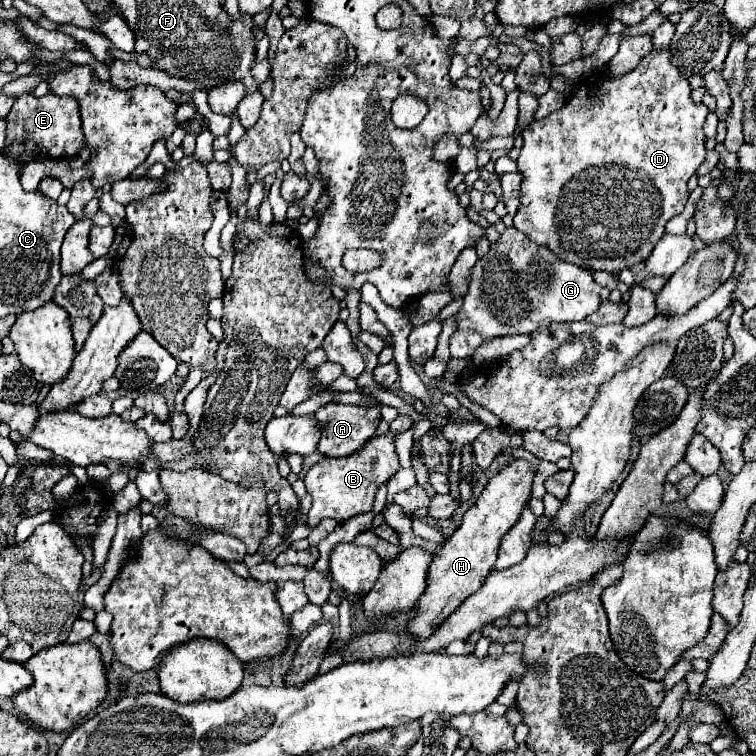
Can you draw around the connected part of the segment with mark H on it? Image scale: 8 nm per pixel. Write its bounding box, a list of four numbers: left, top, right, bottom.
[408,459,536,637]

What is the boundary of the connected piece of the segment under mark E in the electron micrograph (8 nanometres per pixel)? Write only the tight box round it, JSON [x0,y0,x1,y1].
[6,93,86,157]

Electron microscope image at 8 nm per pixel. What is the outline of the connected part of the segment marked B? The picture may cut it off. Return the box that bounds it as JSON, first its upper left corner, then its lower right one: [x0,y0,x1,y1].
[304,431,398,527]

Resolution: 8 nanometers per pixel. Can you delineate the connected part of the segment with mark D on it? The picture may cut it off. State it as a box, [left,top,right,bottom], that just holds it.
[514,49,710,273]

